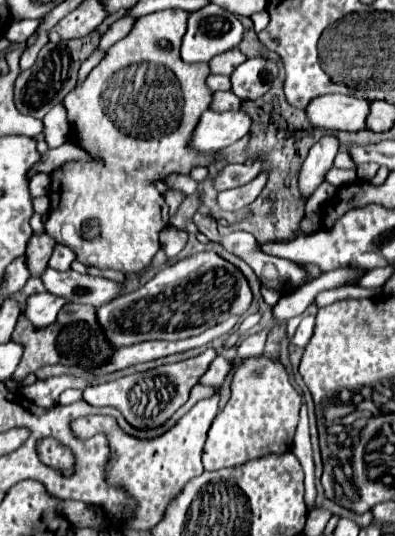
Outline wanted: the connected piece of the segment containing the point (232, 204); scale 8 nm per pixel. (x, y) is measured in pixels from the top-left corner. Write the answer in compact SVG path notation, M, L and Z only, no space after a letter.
M261 171L251 183L247 185L241 185L241 187L235 187L235 189L227 189L227 191L221 191L219 193L219 205L221 209L225 211L241 211L243 207L247 207L249 203L253 203L261 189L265 187L267 183L267 177L269 177L269 171Z

